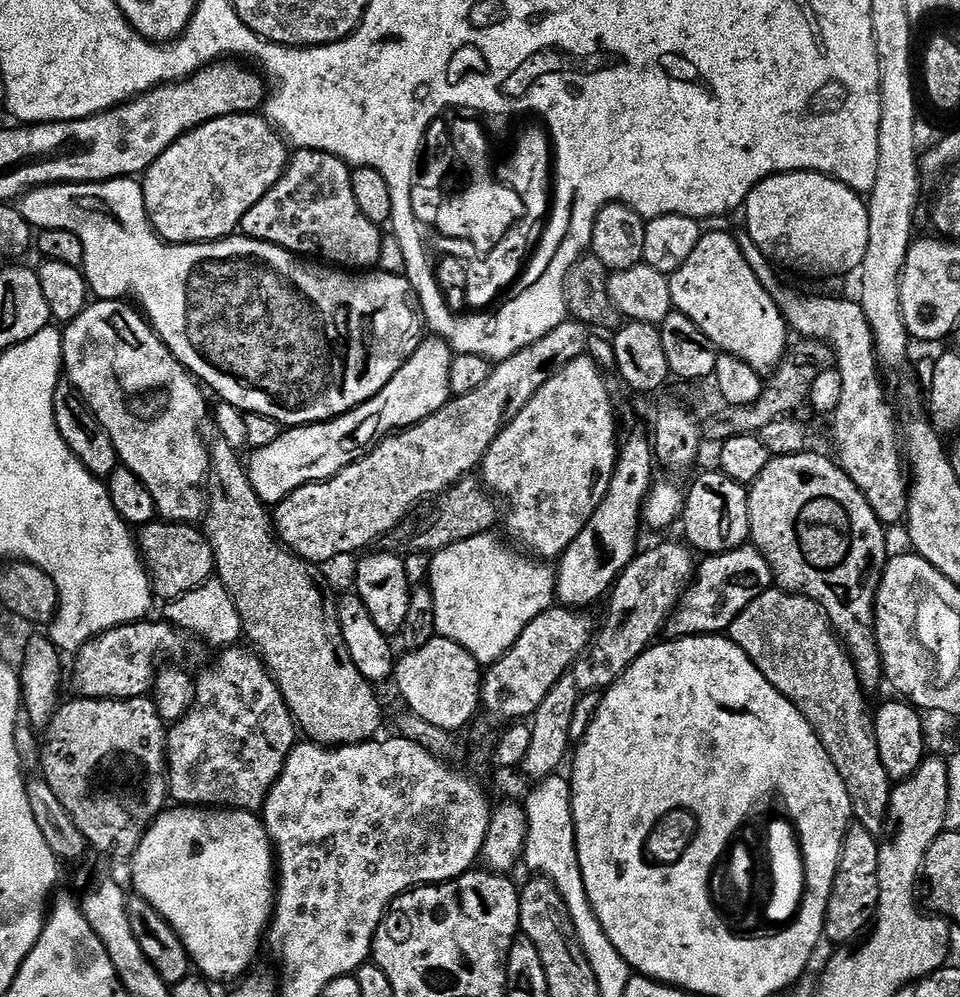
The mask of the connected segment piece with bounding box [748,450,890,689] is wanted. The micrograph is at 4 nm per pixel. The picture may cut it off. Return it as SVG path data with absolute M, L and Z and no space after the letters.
M809 450L793 456L777 456L768 464L764 475L751 485L748 505L752 515L751 543L764 553L775 579L789 592L809 596L824 606L832 626L842 637L849 655L856 663L860 681L869 689L876 688L886 676L881 641L876 633L876 602L882 577L889 559L884 541L885 525L874 514L870 502L835 459L815 456Z

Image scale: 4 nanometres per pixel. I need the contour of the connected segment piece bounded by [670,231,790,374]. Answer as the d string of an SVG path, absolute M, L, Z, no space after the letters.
M710 232L703 235L698 252L692 256L686 267L671 277L673 307L690 318L713 345L727 355L746 362L759 374L767 374L783 358L788 346L790 326L774 302L773 296L765 289L759 273L754 272L746 260L737 240L726 232Z

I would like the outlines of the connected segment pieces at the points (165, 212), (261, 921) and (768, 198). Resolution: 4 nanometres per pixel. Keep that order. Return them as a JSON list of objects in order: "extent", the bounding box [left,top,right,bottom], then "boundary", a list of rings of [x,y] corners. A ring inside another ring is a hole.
[{"extent":[142,114,290,244],"boundary":[[[232,114],[189,131],[148,169],[142,187],[153,227],[170,244],[212,243],[227,239],[247,213],[282,181],[290,164],[290,151],[282,134],[258,114]]]},{"extent":[136,810,277,981],"boundary":[[[188,810],[185,816],[180,816],[164,832],[164,837],[156,844],[156,849],[149,858],[149,868],[145,870],[144,877],[137,882],[136,888],[149,900],[148,904],[163,916],[174,928],[184,941],[188,953],[194,961],[197,969],[204,971],[203,975],[209,981],[236,980],[256,960],[260,952],[260,939],[265,939],[270,925],[274,920],[274,905],[277,903],[276,896],[276,864],[272,861],[274,856],[274,840],[269,833],[268,825],[255,811],[252,810]]]},{"extent":[742,172,871,276],"boundary":[[[781,172],[768,176],[749,194],[742,209],[743,216],[748,223],[748,236],[756,243],[757,250],[768,256],[764,258],[780,266],[785,264],[796,272],[809,272],[812,276],[855,273],[863,265],[871,244],[871,214],[865,197],[840,180],[820,172]]]}]

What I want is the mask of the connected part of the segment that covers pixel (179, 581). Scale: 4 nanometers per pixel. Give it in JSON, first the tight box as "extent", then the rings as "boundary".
{"extent":[141,520,218,600],"boundary":[[[164,520],[150,523],[141,529],[141,551],[153,568],[152,574],[157,585],[162,586],[170,600],[190,595],[213,579],[211,576],[218,564],[215,545],[198,529],[189,523],[169,523]]]}

